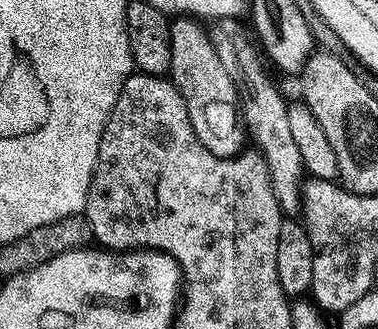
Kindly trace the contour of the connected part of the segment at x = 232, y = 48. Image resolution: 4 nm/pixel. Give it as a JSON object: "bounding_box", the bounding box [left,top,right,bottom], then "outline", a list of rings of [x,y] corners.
{"bounding_box":[209,17,307,219],"outline":[[[233,17],[215,20],[209,26],[210,38],[216,47],[216,55],[220,55],[220,63],[224,63],[224,71],[228,71],[232,83],[236,83],[242,119],[249,136],[253,142],[255,139],[256,142],[254,143],[268,163],[276,203],[282,208],[282,212],[287,218],[294,219],[303,212],[302,188],[307,171],[300,159],[300,150],[296,148],[296,142],[294,142],[288,127],[290,105],[288,101],[282,98],[277,87],[270,82],[265,69],[262,67],[264,63],[260,58],[259,50],[256,48],[248,29],[248,34],[246,34],[246,29],[241,25],[242,23],[241,20]]]}

